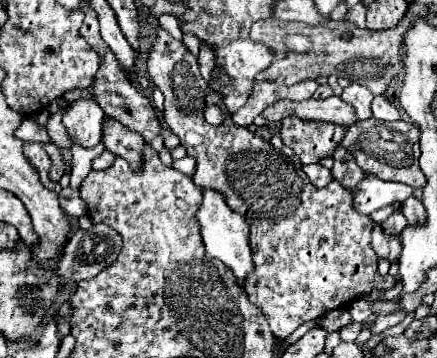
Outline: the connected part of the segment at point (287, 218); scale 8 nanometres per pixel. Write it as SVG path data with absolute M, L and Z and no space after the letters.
M157 28L155 40L153 40L153 44L151 44L151 52L149 52L149 58L147 58L147 72L149 72L151 80L153 80L153 84L155 84L155 86L163 92L163 96L165 96L165 110L163 110L165 124L179 136L181 144L187 148L187 154L197 160L197 170L195 170L195 174L193 174L195 184L197 184L199 188L219 188L219 190L223 192L227 204L229 204L235 212L239 212L239 214L247 220L247 224L249 224L249 244L251 244L255 268L253 268L253 272L245 278L245 292L249 294L249 300L255 302L255 306L259 306L259 308L263 310L263 314L265 314L267 320L269 320L271 332L275 332L275 336L277 336L279 340L287 338L295 328L299 328L301 324L305 324L305 322L309 322L309 320L315 320L315 318L323 316L323 314L329 312L329 310L335 310L335 308L341 308L341 306L347 308L349 302L355 302L355 300L363 298L363 296L369 294L371 290L389 290L389 288L393 288L393 286L397 284L397 278L393 278L393 276L389 276L389 274L387 274L387 276L379 276L379 274L377 274L377 254L375 254L375 250L373 250L373 246L371 246L373 222L371 222L369 216L359 214L359 212L355 212L355 210L351 208L351 194L349 194L349 190L347 190L341 182L335 182L335 180L333 180L333 182L329 182L323 190L319 190L319 188L315 188L315 186L309 182L307 174L301 170L299 160L297 160L297 166L295 166L283 152L279 152L277 148L273 148L269 142L261 140L259 136L255 136L255 134L249 132L247 128L235 126L233 120L231 120L231 116L225 116L225 120L223 120L221 126L211 126L211 124L205 122L203 110L205 110L207 106L211 106L211 104L223 104L223 100L221 100L221 96L219 96L217 92L211 92L211 90L207 88L207 82L203 80L203 76L201 76L201 72L199 72L197 58L185 48L183 42L175 40L175 38L173 38L169 32L165 32L163 28Z

